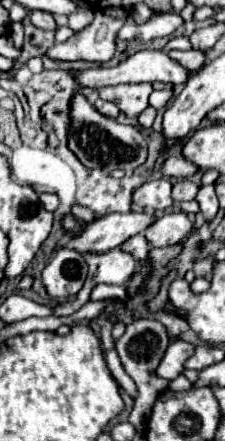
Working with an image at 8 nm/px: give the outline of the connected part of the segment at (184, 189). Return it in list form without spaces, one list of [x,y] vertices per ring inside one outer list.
[[[177,180],[173,184],[173,200],[175,200],[175,204],[183,202],[183,200],[193,200],[197,196],[197,192],[199,192],[199,186],[195,182],[191,182],[191,180]]]

